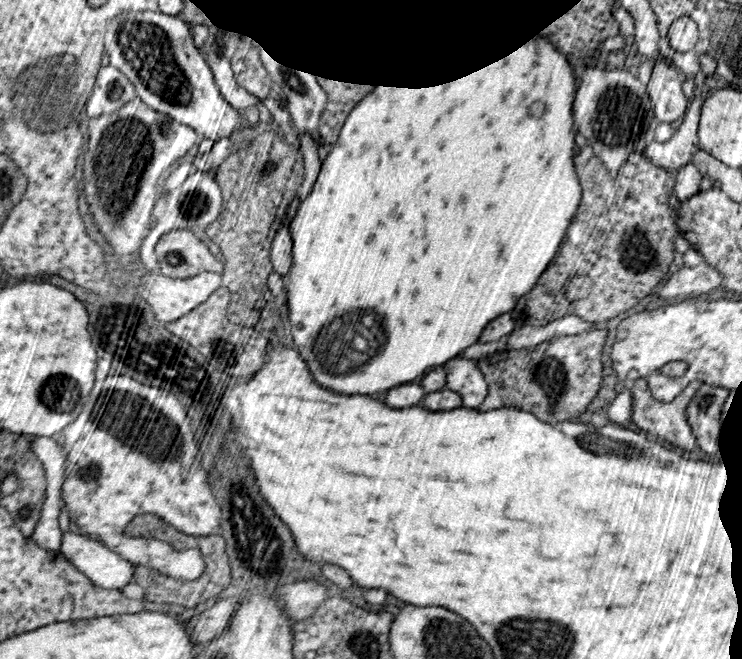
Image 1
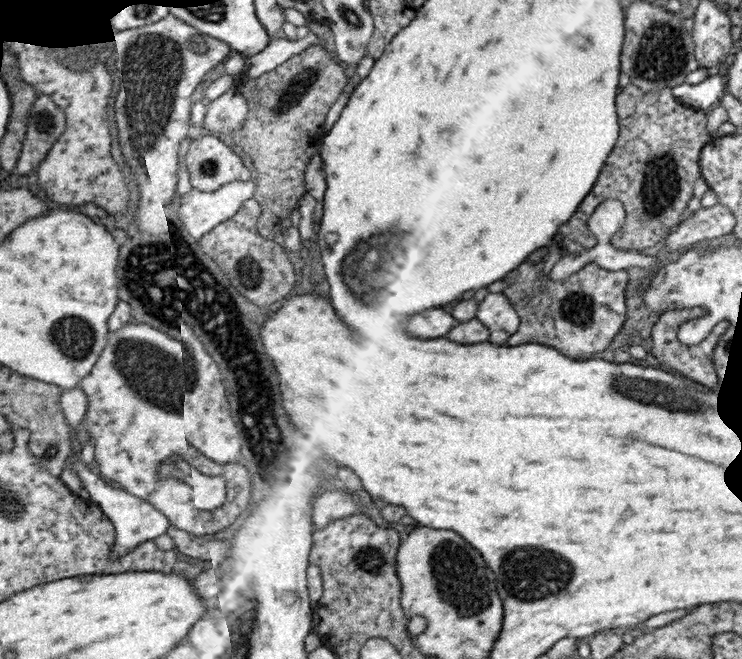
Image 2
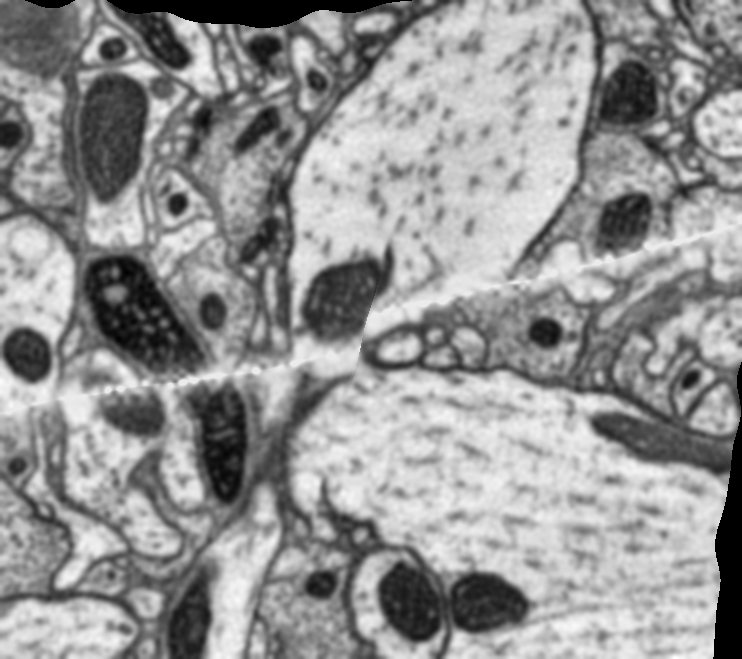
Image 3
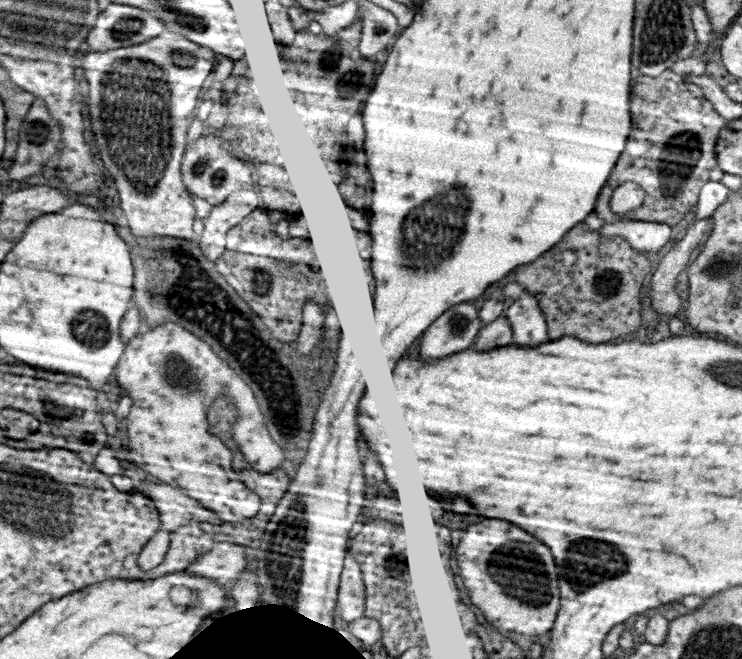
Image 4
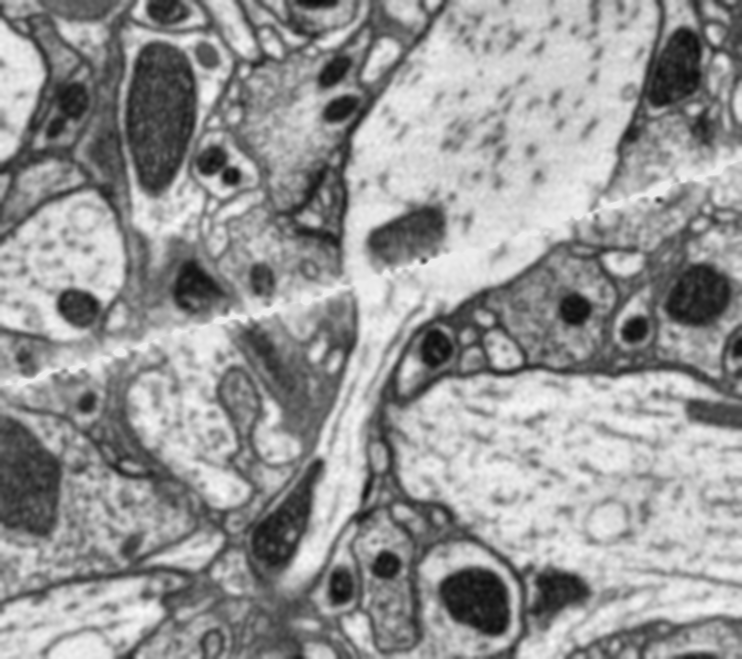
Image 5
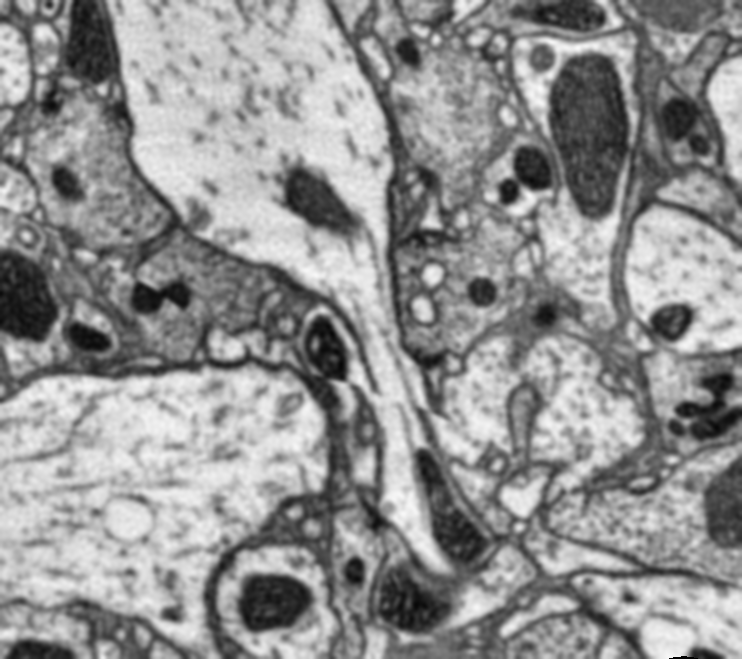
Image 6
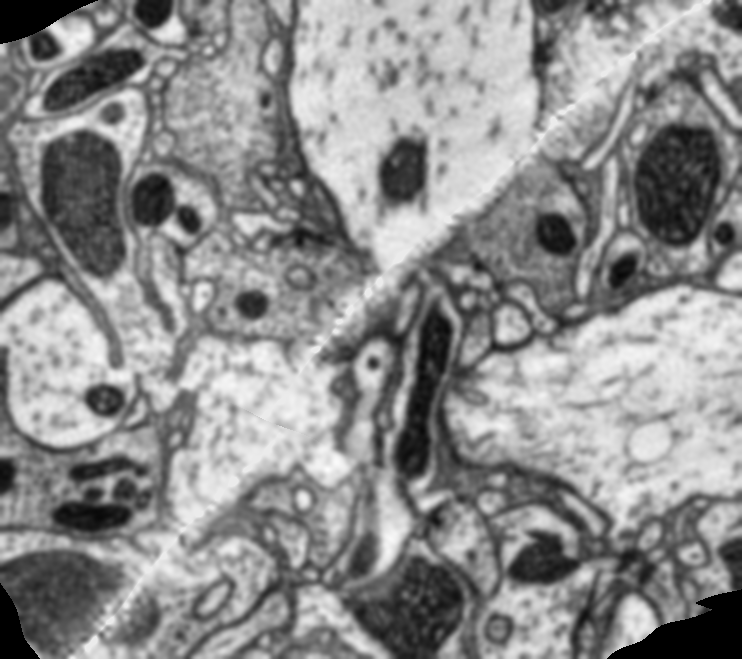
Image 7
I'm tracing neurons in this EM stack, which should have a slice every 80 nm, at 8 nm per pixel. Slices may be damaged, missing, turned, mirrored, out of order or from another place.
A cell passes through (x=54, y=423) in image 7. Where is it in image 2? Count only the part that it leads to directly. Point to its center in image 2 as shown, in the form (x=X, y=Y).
(x=46, y=295)

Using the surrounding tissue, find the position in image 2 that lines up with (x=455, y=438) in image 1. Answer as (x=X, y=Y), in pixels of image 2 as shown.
(x=481, y=371)

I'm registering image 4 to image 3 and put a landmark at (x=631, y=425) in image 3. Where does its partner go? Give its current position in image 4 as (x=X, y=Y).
(x=720, y=367)

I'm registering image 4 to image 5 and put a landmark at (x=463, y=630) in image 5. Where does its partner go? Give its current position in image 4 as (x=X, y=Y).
(x=510, y=605)

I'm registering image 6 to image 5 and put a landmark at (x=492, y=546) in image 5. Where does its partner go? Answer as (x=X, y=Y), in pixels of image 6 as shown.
(x=248, y=545)

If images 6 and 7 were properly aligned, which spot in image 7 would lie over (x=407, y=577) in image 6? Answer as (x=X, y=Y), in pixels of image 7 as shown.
(x=419, y=588)

